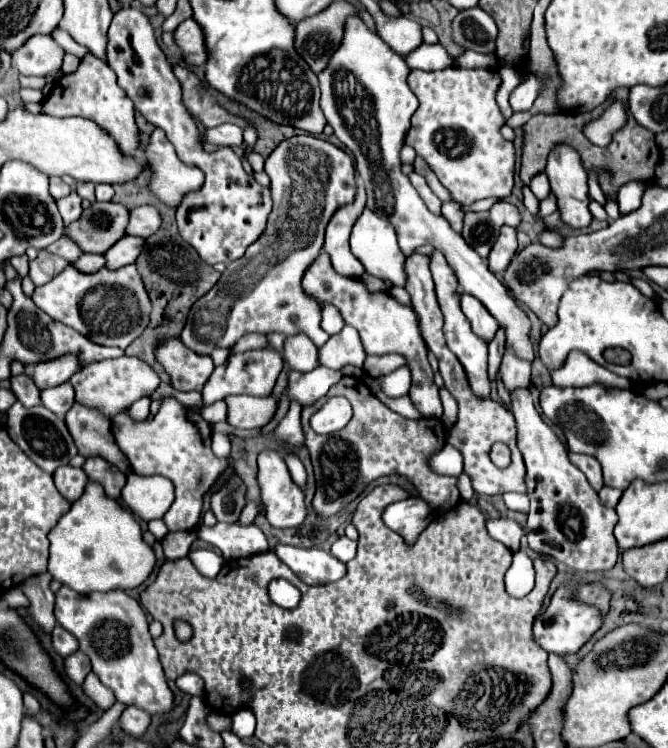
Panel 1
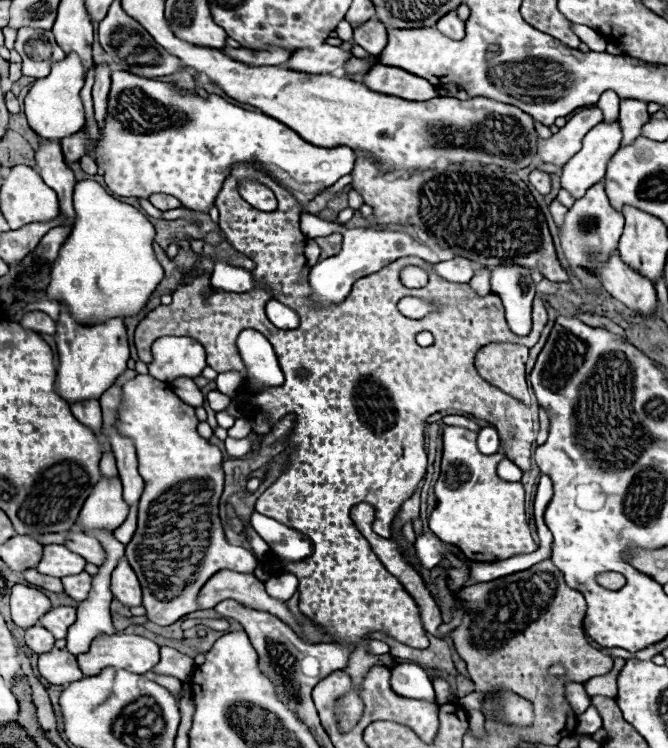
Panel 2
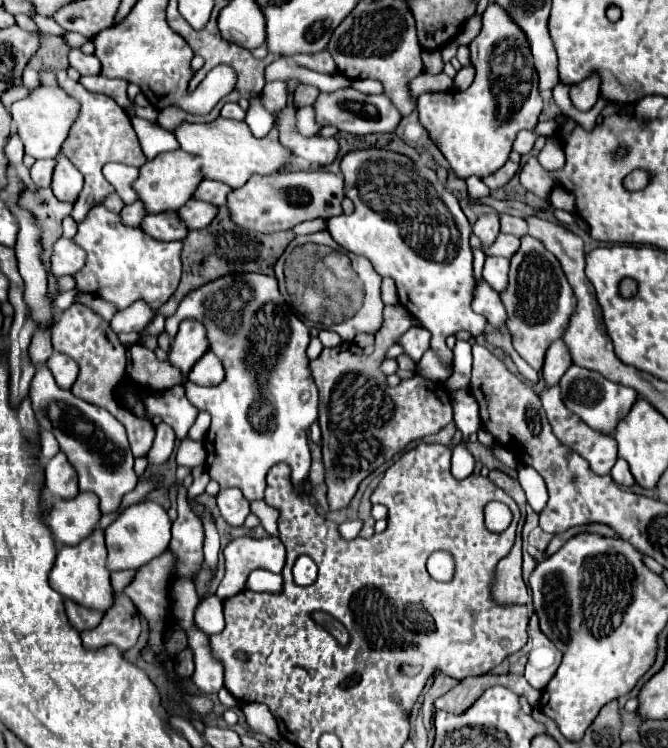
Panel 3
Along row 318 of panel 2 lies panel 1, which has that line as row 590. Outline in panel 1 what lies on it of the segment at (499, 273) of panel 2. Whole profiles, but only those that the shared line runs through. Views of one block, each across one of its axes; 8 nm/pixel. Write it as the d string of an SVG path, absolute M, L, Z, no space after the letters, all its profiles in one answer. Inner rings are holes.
M524 550L514 552L514 562L506 572L506 592L512 598L524 598L534 588L534 566Z

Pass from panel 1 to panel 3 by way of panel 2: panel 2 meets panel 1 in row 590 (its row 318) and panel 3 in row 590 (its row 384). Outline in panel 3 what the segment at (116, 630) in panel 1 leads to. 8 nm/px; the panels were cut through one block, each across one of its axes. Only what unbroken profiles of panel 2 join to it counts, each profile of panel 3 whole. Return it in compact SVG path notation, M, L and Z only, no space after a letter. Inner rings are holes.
M96 528L80 544L64 546L56 556L56 562L54 562L54 568L50 570L48 582L64 598L70 598L88 608L96 608L100 612L108 610L108 606L112 602L112 586L110 586L110 572L106 568L104 532L100 528Z

